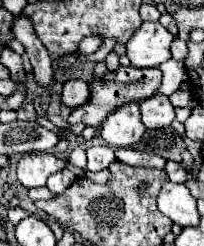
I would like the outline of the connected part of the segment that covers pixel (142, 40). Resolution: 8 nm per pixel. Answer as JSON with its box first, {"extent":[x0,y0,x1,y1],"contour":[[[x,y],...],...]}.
{"extent":[127,21,175,67],"contour":[[[145,21],[135,35],[127,41],[127,57],[131,65],[143,67],[159,67],[161,63],[171,59],[171,43],[175,35],[165,29],[161,23]]]}

